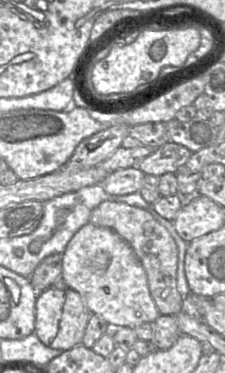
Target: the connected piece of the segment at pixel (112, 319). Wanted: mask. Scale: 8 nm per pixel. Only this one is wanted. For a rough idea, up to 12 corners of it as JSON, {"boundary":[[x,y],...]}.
{"boundary":[[88,222],[62,278],[111,328],[161,315],[131,246]]}

